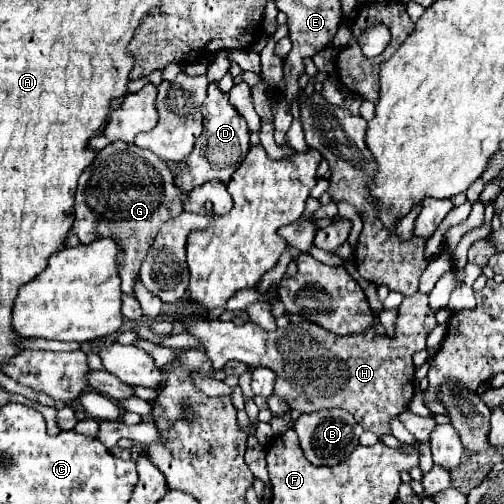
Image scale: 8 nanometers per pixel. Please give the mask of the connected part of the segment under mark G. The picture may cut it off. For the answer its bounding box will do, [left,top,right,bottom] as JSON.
[71,141,187,295]

